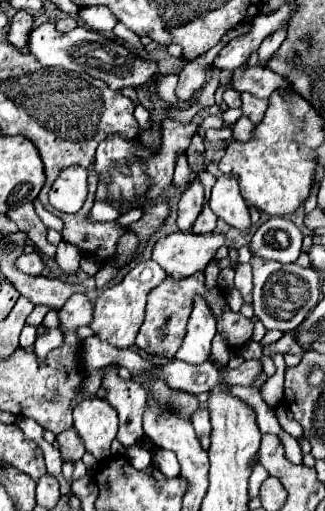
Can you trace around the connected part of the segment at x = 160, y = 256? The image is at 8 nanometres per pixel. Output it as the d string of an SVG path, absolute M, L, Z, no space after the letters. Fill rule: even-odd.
M175 232L163 236L153 246L151 258L175 280L205 270L215 252L227 244L225 234L193 234Z

